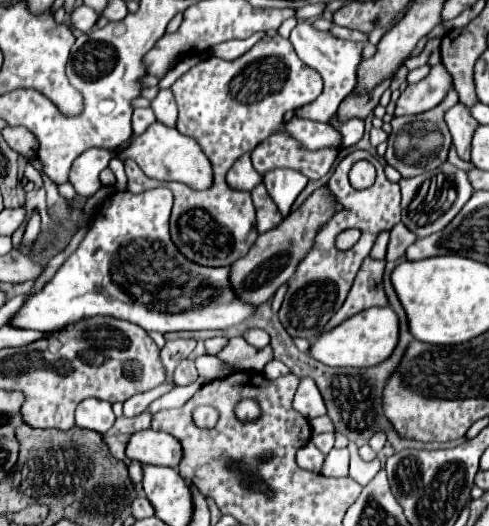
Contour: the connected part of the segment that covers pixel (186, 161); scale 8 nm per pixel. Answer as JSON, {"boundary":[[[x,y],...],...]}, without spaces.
{"boundary":[[[153,123],[143,135],[137,135],[131,139],[129,147],[119,155],[121,159],[135,159],[137,165],[143,169],[145,175],[159,179],[159,181],[179,181],[189,185],[195,191],[203,191],[213,183],[213,171],[211,161],[201,153],[197,143],[181,135],[177,129],[171,129],[163,123]]]}

